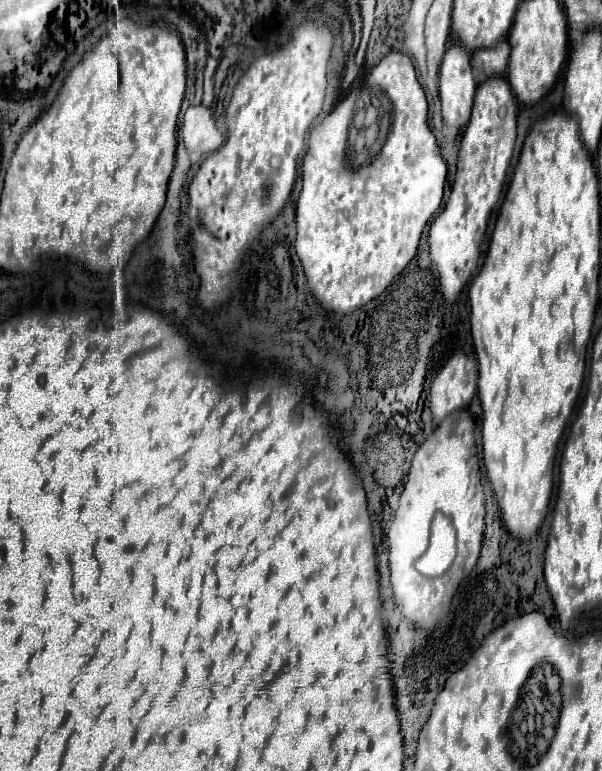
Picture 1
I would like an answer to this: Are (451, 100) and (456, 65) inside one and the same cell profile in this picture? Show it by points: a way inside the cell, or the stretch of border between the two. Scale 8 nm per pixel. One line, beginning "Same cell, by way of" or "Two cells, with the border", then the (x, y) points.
Same cell, by way of (449, 66)

